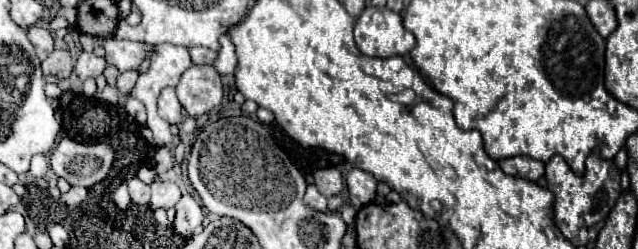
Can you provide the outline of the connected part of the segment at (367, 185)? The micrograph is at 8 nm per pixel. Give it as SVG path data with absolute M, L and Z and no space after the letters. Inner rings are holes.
M353 168L347 174L347 188L349 188L351 206L355 206L359 210L361 206L367 206L367 204L371 204L375 200L377 180L373 176L369 176L369 172Z

